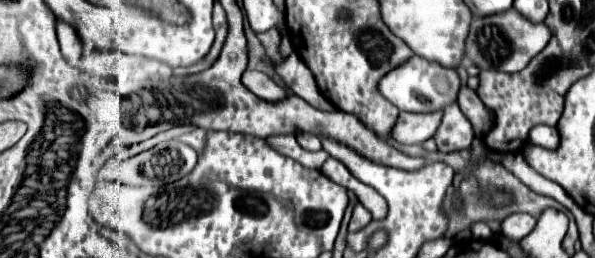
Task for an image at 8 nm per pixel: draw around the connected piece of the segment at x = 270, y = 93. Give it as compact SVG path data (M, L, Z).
M246 70L241 79L244 86L260 99L276 102L288 95L282 87L278 86L270 77L259 71Z

